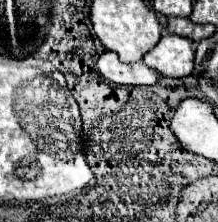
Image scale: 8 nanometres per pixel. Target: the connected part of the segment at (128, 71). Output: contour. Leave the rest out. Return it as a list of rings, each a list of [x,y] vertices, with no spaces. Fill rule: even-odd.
[[[104,52],[98,58],[98,70],[100,74],[116,84],[132,84],[132,86],[152,86],[158,82],[160,74],[152,68],[148,68],[144,62],[134,62],[134,64],[124,64],[114,52]]]

